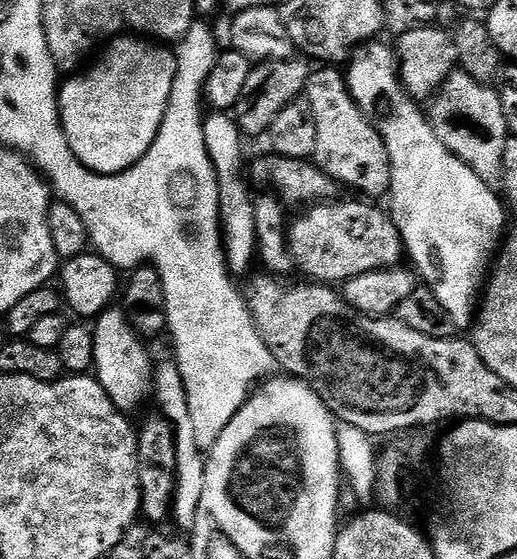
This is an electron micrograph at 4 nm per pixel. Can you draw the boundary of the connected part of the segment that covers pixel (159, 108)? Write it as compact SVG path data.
M120 35L102 53L103 58L92 69L84 68L62 82L59 118L63 121L63 130L73 155L77 155L86 169L92 169L95 173L120 173L141 160L145 151L149 151L153 139L157 139L157 131L165 119L169 95L173 91L177 59L166 44L139 35Z

